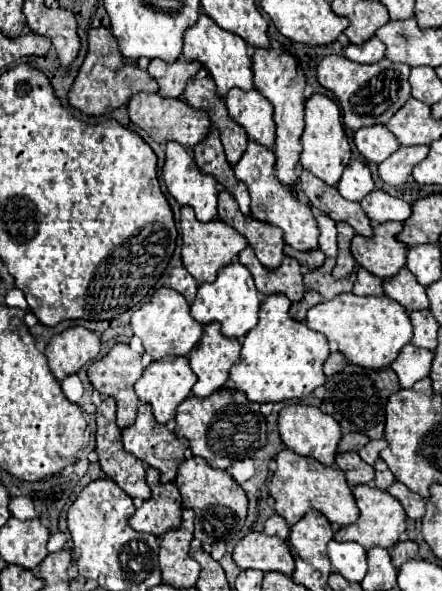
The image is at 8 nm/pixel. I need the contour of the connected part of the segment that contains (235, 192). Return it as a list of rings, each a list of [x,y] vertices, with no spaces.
[[[216,128],[210,130],[204,144],[194,148],[194,162],[202,174],[214,176],[224,186],[224,190],[228,190],[234,196],[242,214],[250,214],[250,198],[246,194],[248,190],[244,188],[244,184],[240,184],[240,180],[232,176],[232,166],[224,156],[224,148],[220,144]]]

